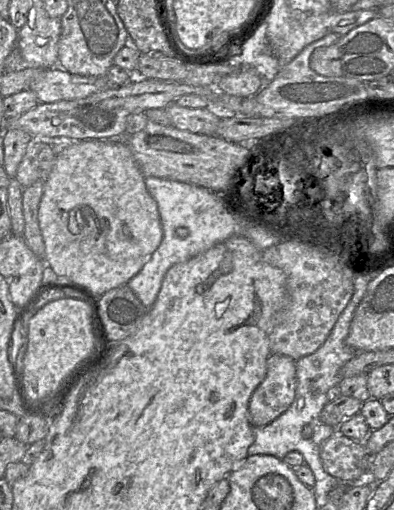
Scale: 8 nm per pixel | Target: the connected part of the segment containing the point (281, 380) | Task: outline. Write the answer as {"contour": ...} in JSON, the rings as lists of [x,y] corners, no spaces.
{"contour":[[[271,354],[267,359],[265,378],[253,392],[248,404],[249,422],[252,427],[264,427],[283,414],[294,401],[296,387],[296,361],[284,355]]]}

